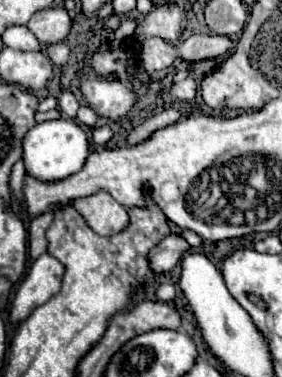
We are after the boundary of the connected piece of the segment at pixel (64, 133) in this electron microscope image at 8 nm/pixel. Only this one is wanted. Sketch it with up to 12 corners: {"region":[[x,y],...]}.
{"region":[[70,118],[36,124],[22,140],[26,176],[60,182],[88,156]]}

